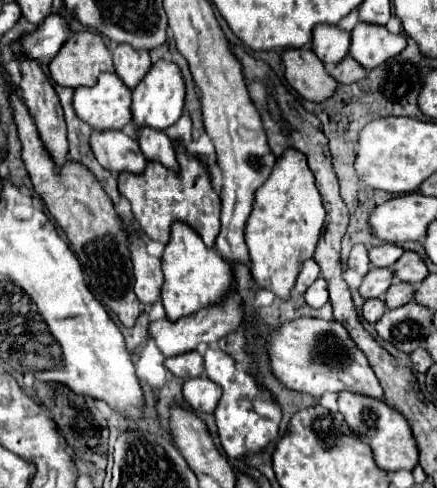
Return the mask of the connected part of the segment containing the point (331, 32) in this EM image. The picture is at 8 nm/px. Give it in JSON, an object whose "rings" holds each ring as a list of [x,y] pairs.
{"rings":[[[329,24],[315,26],[313,52],[319,56],[321,62],[331,62],[331,64],[341,62],[349,52],[349,44],[351,44],[351,34],[347,30]]]}

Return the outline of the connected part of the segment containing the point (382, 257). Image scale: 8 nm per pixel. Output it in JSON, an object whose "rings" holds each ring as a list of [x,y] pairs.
{"rings":[[[383,244],[369,250],[369,260],[377,268],[389,268],[391,264],[395,264],[395,260],[399,260],[401,254],[403,254],[403,248],[395,244]]]}

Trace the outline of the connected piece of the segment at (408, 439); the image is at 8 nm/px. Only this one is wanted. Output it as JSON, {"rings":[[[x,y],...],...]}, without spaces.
{"rings":[[[341,392],[339,412],[343,414],[351,432],[355,432],[355,436],[359,436],[365,444],[371,446],[373,460],[383,472],[413,470],[413,466],[417,466],[419,452],[415,448],[411,428],[407,428],[407,420],[403,420],[403,416],[399,416],[393,408],[387,408],[383,400],[371,400],[369,396],[355,396],[351,392]]]}

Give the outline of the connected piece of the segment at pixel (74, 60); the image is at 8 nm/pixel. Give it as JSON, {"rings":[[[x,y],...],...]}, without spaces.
{"rings":[[[83,30],[63,44],[49,64],[49,72],[59,86],[93,86],[101,72],[113,72],[111,52],[103,44],[101,34]]]}

